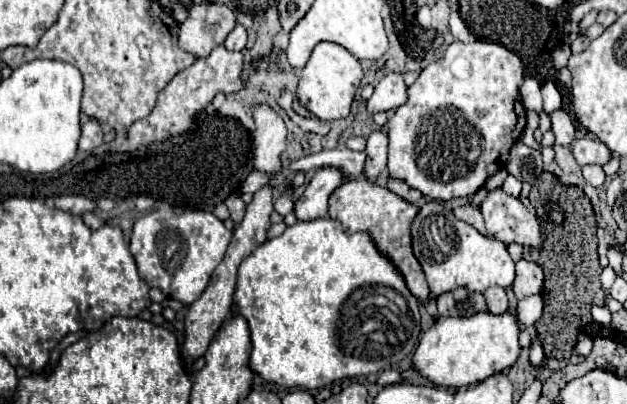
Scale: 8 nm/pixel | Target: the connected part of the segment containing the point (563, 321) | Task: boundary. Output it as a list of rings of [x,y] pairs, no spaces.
[[[543,172],[537,180],[535,180],[535,184],[533,184],[533,188],[531,188],[531,194],[529,194],[529,200],[533,202],[533,206],[537,208],[537,218],[541,220],[541,210],[543,210],[543,206],[545,206],[545,202],[549,202],[549,200],[557,200],[557,202],[561,202],[561,206],[565,206],[565,212],[567,212],[567,220],[565,220],[565,226],[545,226],[545,222],[541,222],[541,230],[543,230],[543,234],[545,234],[545,246],[541,248],[541,250],[529,250],[529,248],[525,248],[523,250],[523,258],[527,258],[527,260],[531,260],[531,262],[535,262],[535,264],[539,264],[541,268],[543,268],[543,274],[545,274],[545,284],[543,284],[543,292],[541,292],[541,296],[543,296],[543,302],[545,302],[545,310],[543,310],[543,316],[541,316],[541,320],[535,324],[535,328],[537,328],[537,332],[539,332],[539,340],[541,340],[541,344],[543,344],[543,350],[545,350],[545,360],[543,360],[543,364],[541,366],[537,366],[537,370],[541,370],[541,368],[545,368],[545,362],[549,360],[549,358],[557,358],[557,360],[569,360],[571,358],[571,354],[573,354],[573,346],[575,346],[575,342],[577,342],[577,334],[579,334],[579,328],[581,326],[585,326],[585,324],[589,324],[591,322],[591,306],[593,304],[597,304],[597,306],[603,306],[605,302],[605,294],[603,294],[603,288],[601,288],[601,282],[599,282],[599,276],[601,276],[601,266],[599,266],[599,260],[597,260],[597,224],[595,224],[595,214],[593,214],[593,206],[591,206],[591,200],[587,198],[587,194],[583,192],[583,190],[579,190],[579,188],[575,188],[575,186],[565,186],[565,184],[561,184],[559,182],[559,178],[557,176],[553,176],[551,172]]]

